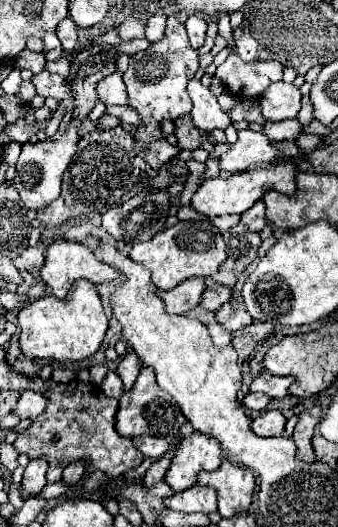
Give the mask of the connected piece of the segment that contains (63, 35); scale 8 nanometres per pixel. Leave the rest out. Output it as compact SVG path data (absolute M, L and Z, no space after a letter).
M67 17L61 21L61 25L57 27L57 37L61 41L61 47L67 53L73 53L77 47L77 25L73 25L73 19Z

